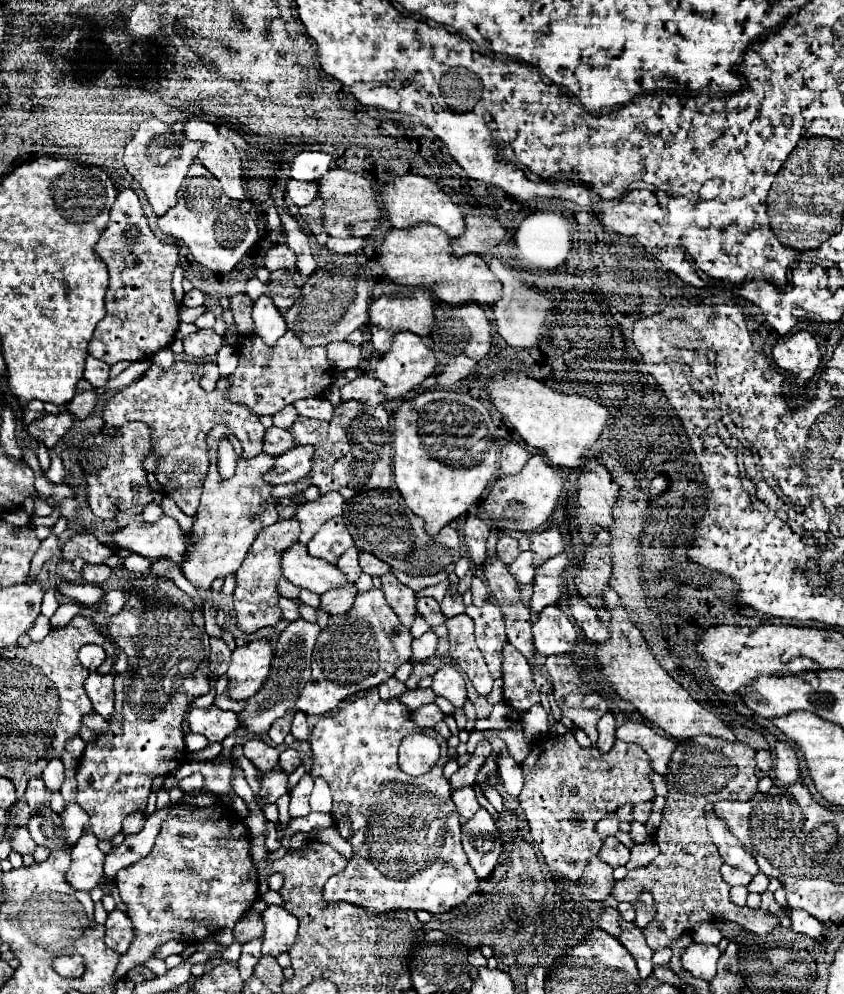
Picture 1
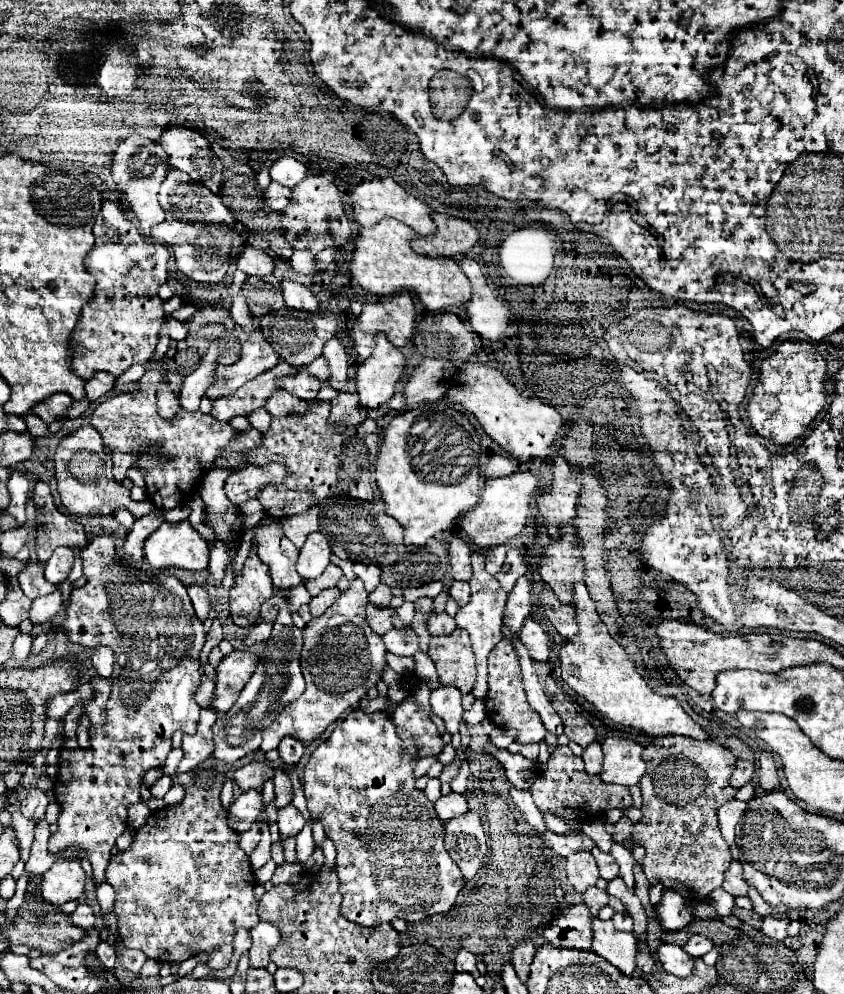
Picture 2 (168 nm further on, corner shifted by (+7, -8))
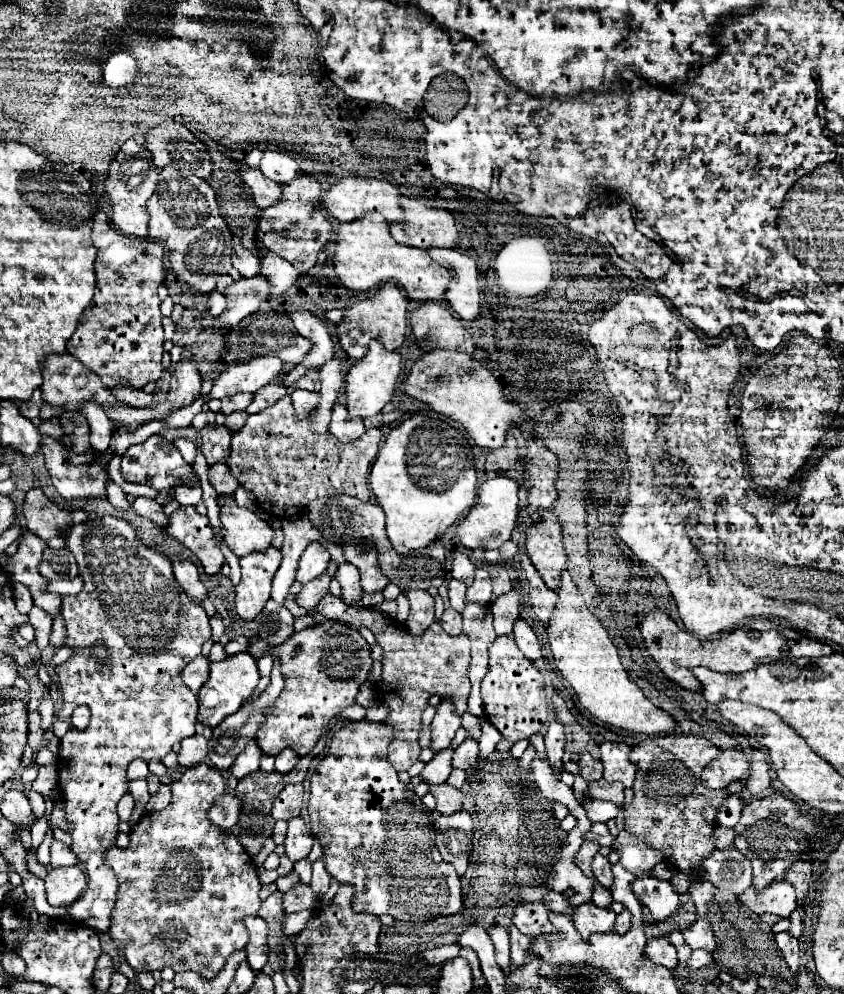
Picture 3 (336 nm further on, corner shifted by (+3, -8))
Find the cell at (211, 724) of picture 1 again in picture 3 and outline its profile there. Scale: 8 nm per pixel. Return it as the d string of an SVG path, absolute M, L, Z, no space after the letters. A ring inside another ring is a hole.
M196 724L196 734L182 740L182 748L178 752L178 762L186 768L196 766L208 756L208 738L212 736L212 728L204 724Z

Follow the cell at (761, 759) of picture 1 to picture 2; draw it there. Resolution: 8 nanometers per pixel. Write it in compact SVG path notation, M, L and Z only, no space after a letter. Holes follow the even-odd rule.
M736 760L736 768L730 776L730 786L742 788L744 784L752 782L752 776L754 776L754 764L746 762L746 760Z

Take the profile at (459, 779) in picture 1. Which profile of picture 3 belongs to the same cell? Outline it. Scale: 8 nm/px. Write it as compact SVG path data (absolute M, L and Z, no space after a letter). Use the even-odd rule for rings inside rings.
M454 748L440 750L422 770L422 774L420 774L422 780L430 782L430 784L444 784L452 772L452 754L454 754Z

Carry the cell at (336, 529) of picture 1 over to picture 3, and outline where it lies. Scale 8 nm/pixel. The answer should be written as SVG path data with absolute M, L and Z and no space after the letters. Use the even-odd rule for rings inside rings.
M312 542L312 544L304 550L304 554L302 554L302 558L300 558L298 572L296 572L296 580L302 582L302 584L306 584L306 582L314 580L316 576L320 576L322 572L326 572L328 564L330 564L330 554L328 554L328 550L326 550L320 542Z

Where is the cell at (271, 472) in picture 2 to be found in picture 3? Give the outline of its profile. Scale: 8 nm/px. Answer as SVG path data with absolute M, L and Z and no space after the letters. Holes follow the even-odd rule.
M214 464L210 466L210 474L208 474L210 484L214 486L214 490L218 494L234 494L238 490L238 482L234 478L234 474L228 470L226 464Z

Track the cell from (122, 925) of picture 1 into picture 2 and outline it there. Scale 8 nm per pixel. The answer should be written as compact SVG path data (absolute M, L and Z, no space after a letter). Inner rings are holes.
M100 942L96 948L96 956L100 960L100 966L104 970L114 970L116 968L116 952L110 942Z

